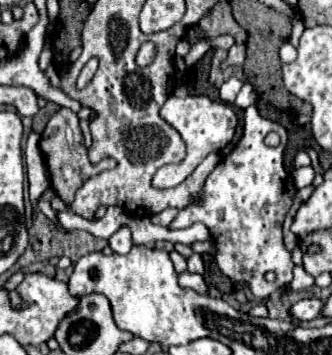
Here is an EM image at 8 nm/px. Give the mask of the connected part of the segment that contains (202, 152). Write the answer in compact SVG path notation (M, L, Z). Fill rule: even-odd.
M170 95L168 101L164 103L164 107L160 109L160 115L182 135L182 139L186 143L186 159L180 165L164 165L156 171L152 183L158 189L168 189L168 187L180 185L202 163L202 159L208 153L218 153L234 139L234 131L238 125L238 117L228 103L212 101L206 95L188 95L188 97Z

